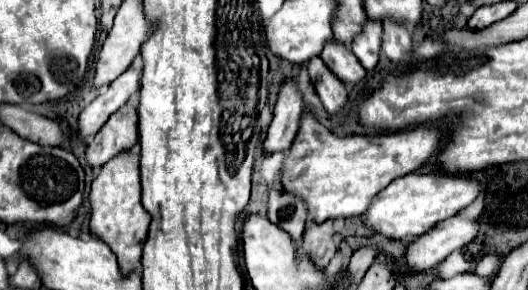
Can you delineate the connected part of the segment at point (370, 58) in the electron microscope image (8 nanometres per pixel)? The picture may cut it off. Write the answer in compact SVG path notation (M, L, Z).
M366 19L364 29L354 39L356 41L352 41L352 53L360 59L364 69L374 69L382 45L382 23L376 19Z

